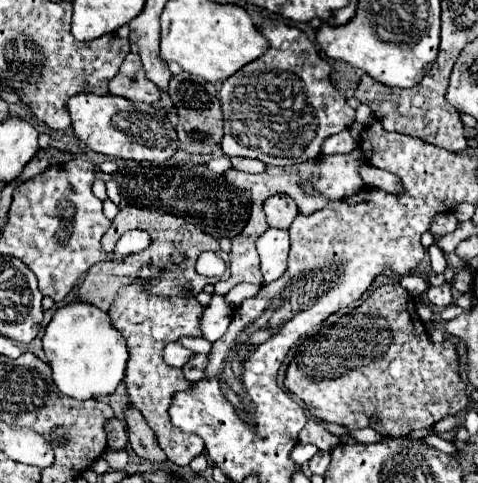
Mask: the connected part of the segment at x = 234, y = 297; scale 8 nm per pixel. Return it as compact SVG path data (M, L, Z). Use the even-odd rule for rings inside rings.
M240 283L224 296L227 304L232 304L232 309L238 307L246 298L254 296L261 286Z

